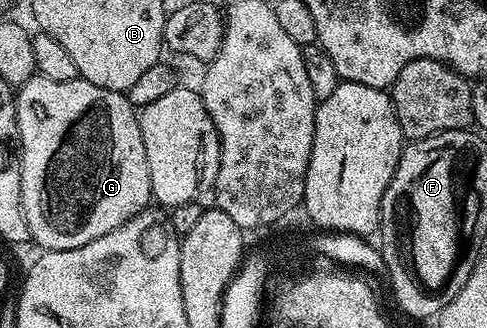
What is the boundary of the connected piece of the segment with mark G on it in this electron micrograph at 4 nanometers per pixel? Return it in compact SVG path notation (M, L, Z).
M37 75L19 86L16 122L20 132L20 202L29 238L36 240L41 250L77 249L94 239L102 239L102 235L110 235L110 231L149 208L153 195L146 143L142 143L137 106L131 105L124 93L103 89L83 79L59 81Z

